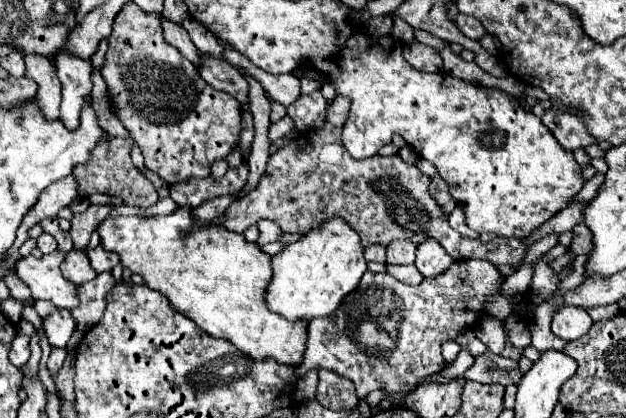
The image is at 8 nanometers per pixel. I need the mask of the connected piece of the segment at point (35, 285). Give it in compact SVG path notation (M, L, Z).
M58 250L36 260L34 256L20 258L16 272L20 280L32 290L34 300L48 300L56 308L78 306L78 286L66 280L60 272L62 256Z

